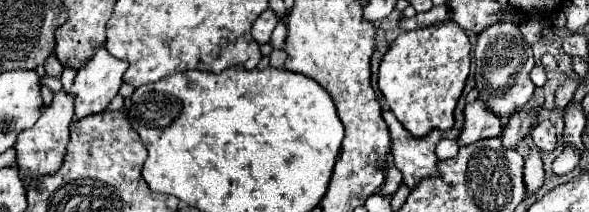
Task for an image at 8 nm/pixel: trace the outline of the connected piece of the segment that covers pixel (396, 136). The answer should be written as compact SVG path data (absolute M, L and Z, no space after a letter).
M383 109L383 119L391 133L391 155L395 167L403 173L403 183L413 189L421 179L437 175L435 145L441 139L441 131L431 129L425 137L413 137L389 109Z

